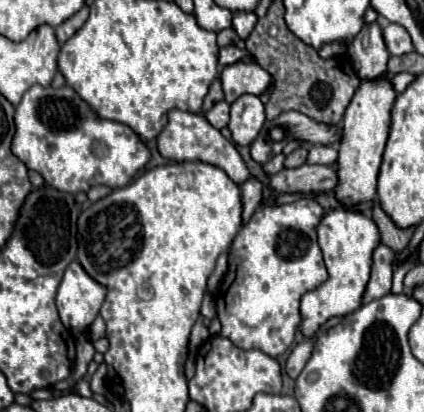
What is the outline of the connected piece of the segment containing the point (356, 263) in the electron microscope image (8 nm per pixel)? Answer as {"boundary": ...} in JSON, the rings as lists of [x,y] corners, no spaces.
{"boundary":[[[345,207],[329,211],[321,219],[317,233],[329,279],[301,297],[301,333],[305,339],[317,337],[331,317],[345,317],[361,307],[371,273],[371,253],[379,245],[379,231],[371,215],[355,213]]]}

